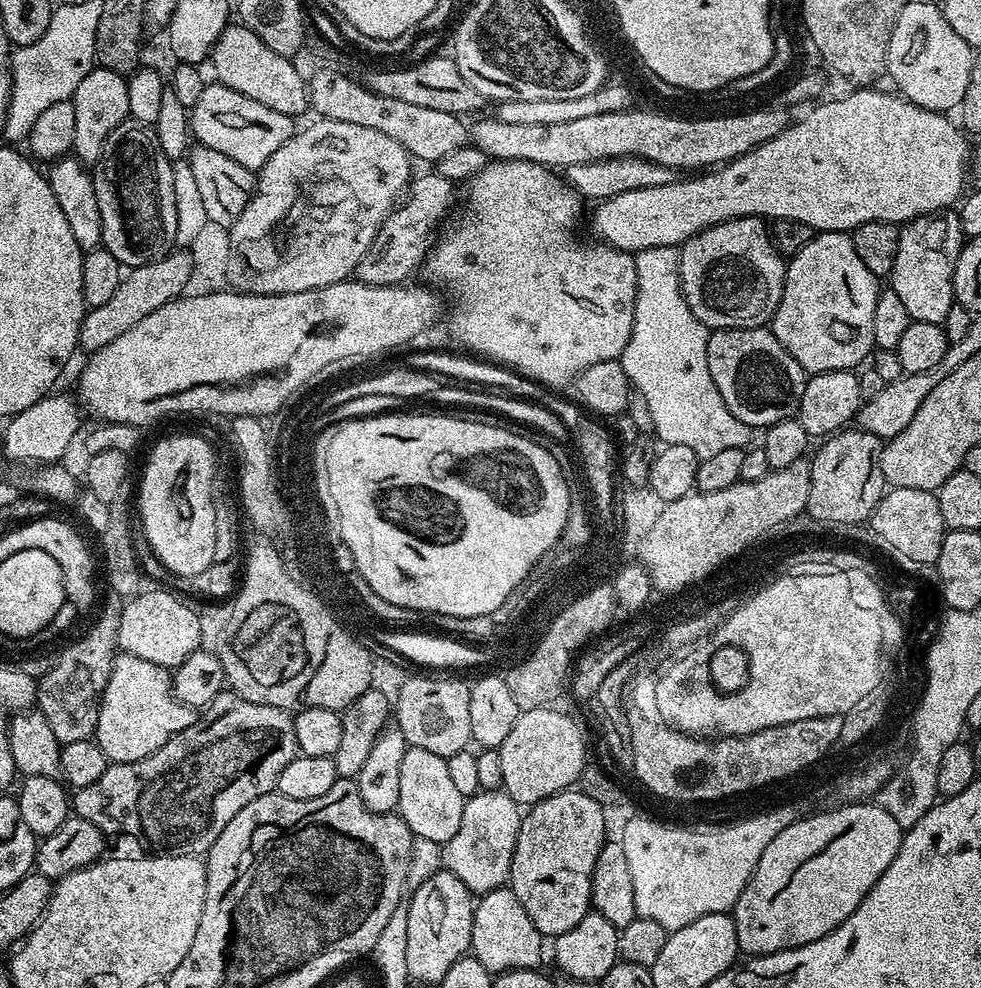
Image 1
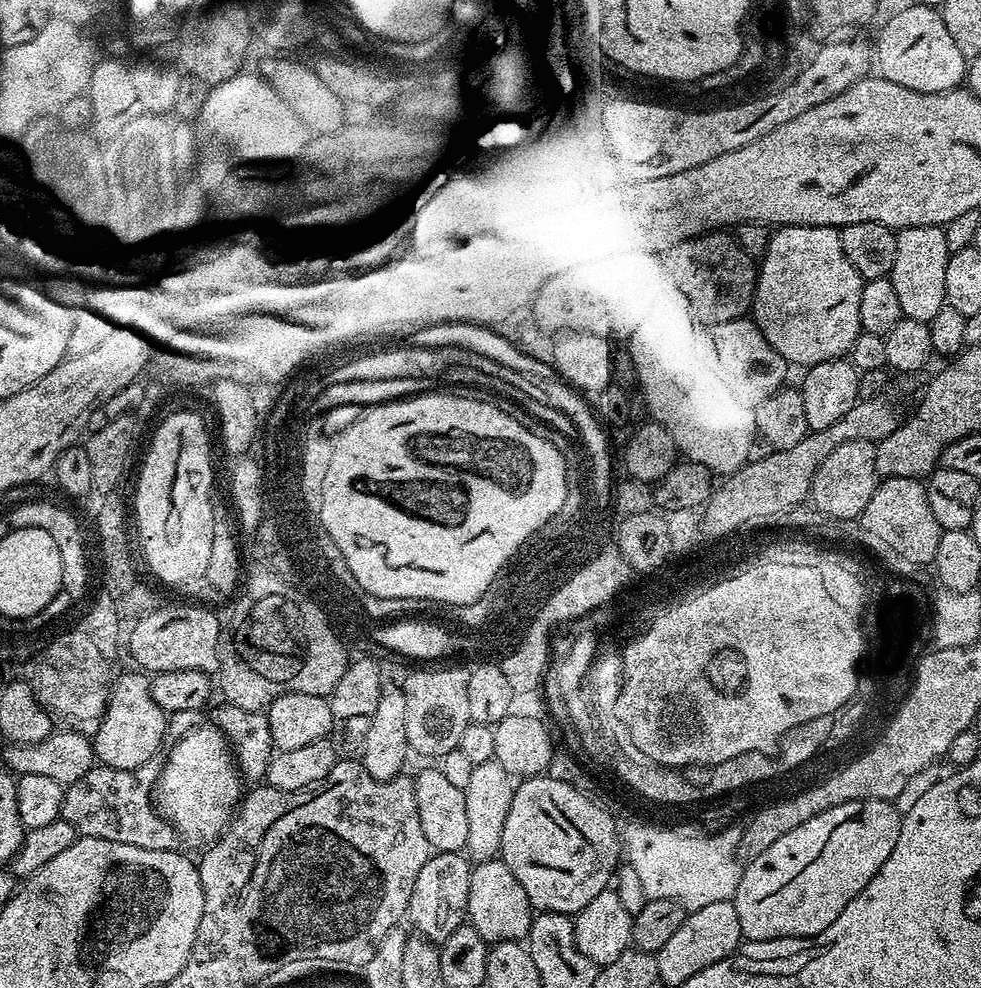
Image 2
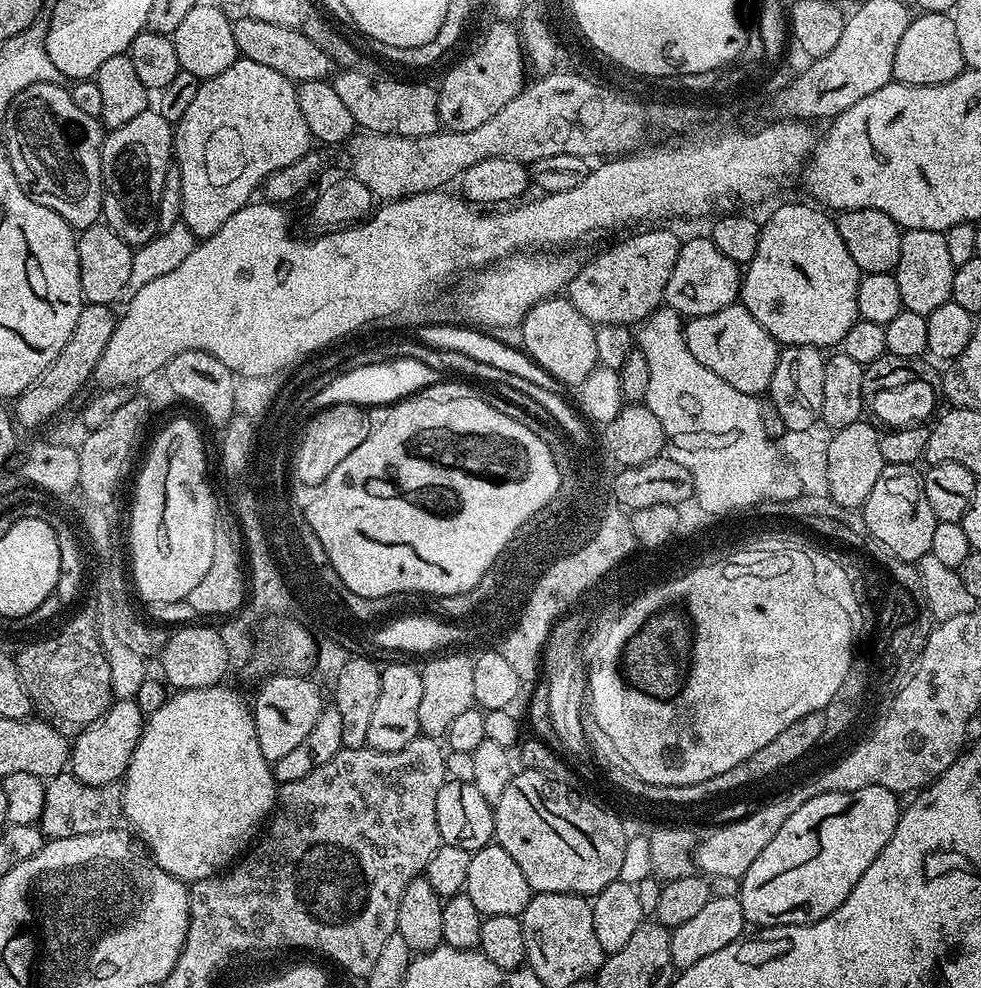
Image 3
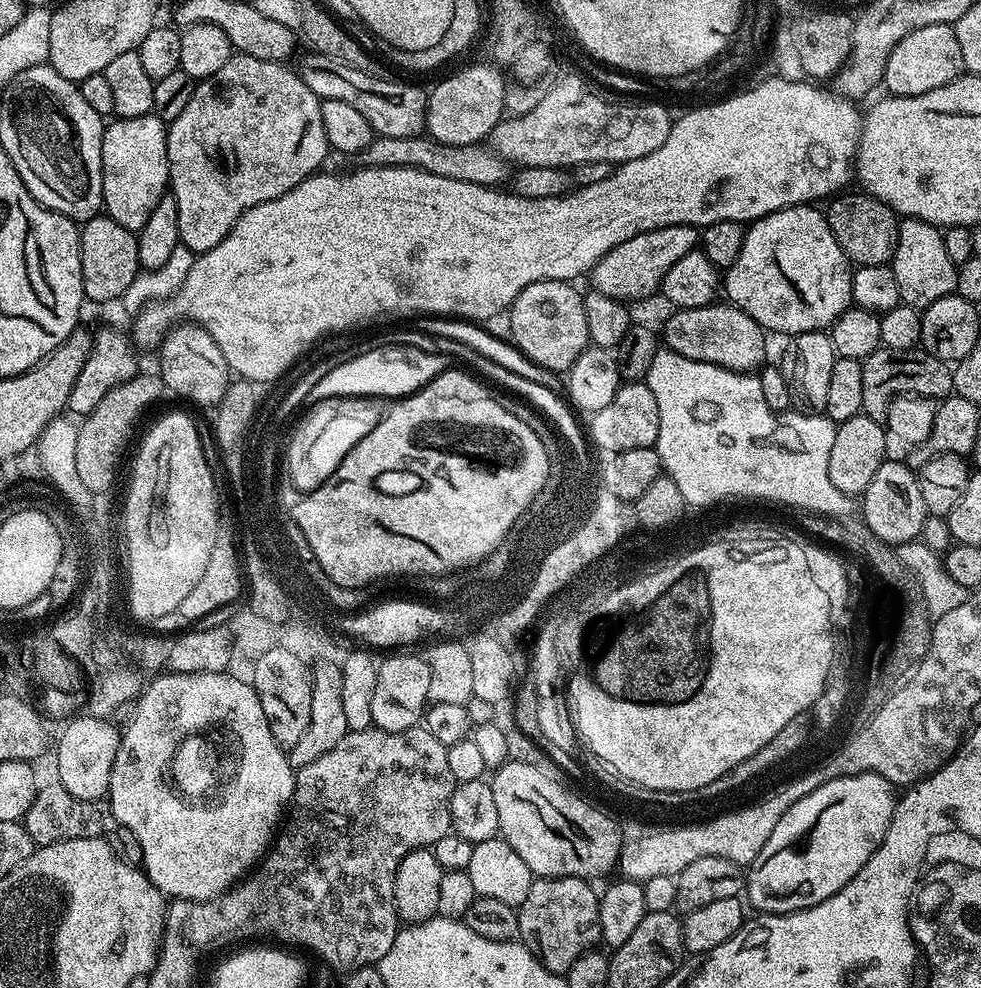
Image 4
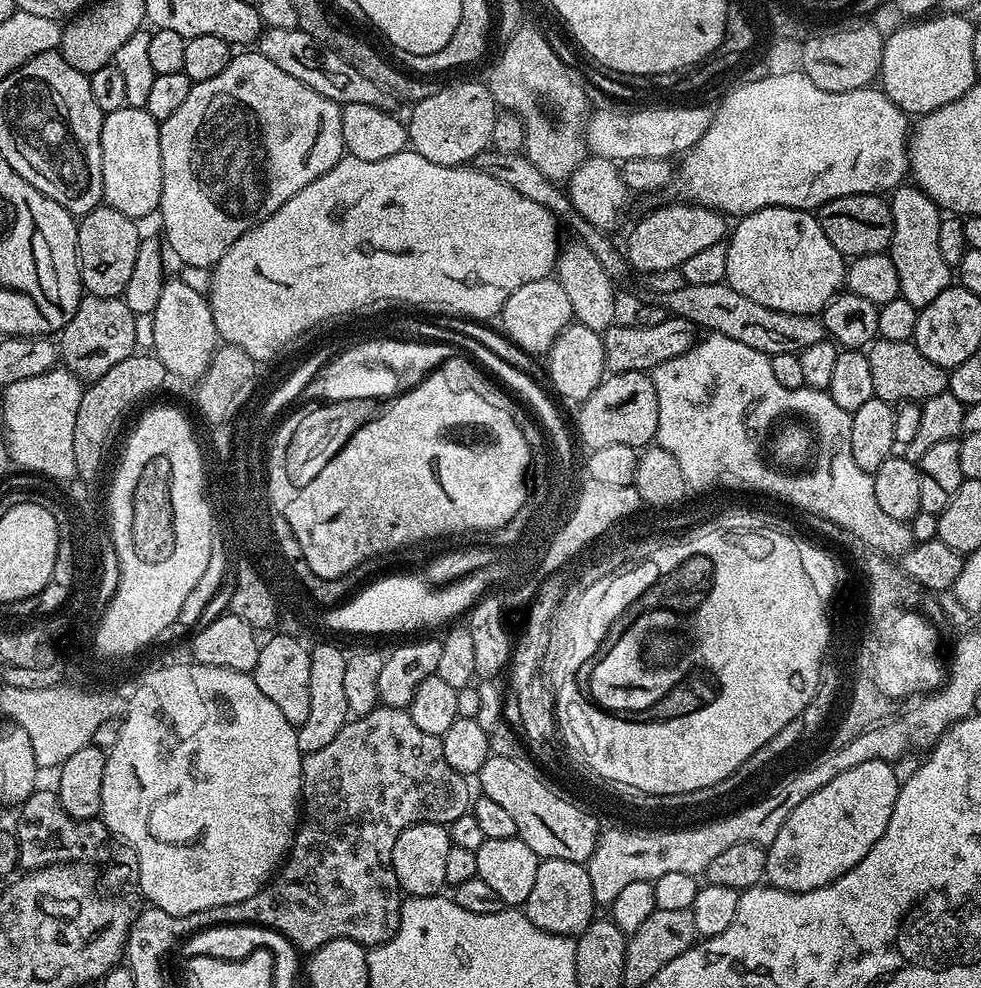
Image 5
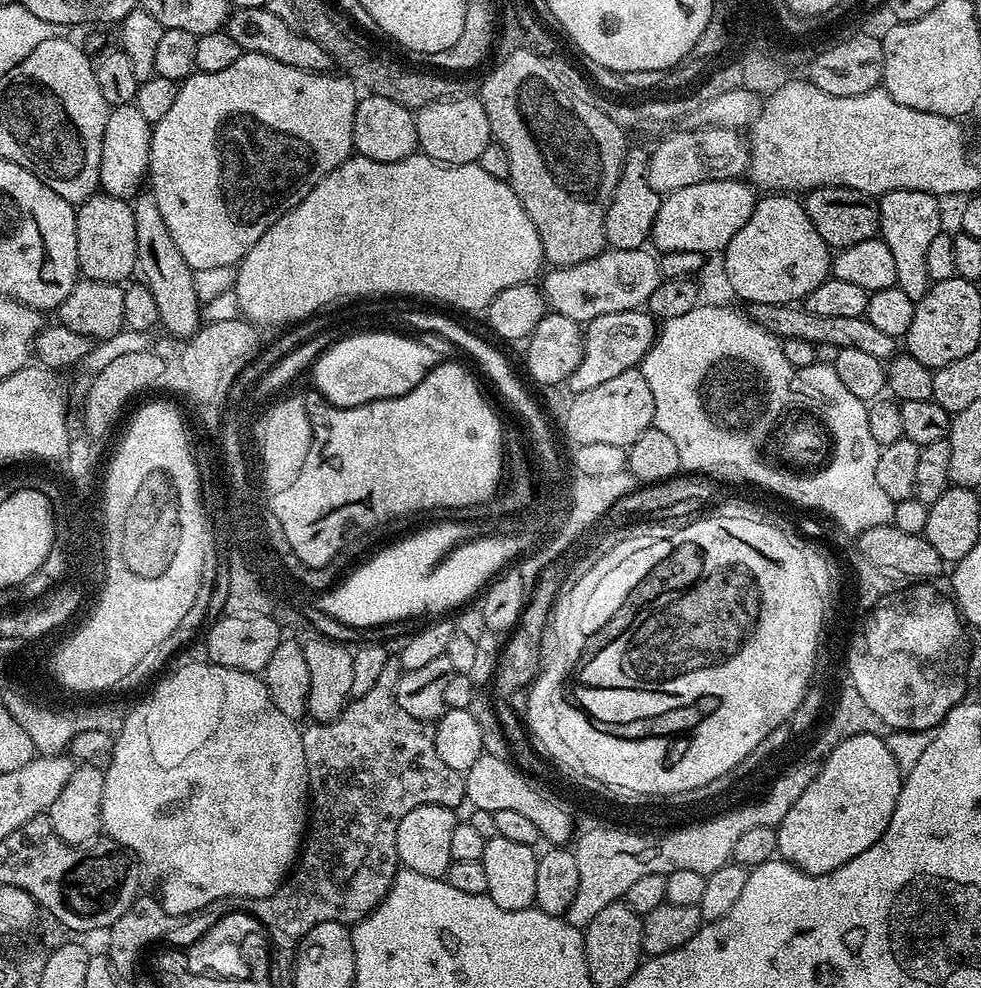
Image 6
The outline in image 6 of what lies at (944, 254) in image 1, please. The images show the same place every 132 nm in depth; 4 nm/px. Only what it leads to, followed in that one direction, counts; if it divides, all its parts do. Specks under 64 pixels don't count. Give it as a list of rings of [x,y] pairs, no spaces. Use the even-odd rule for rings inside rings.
[[[894,190],[879,197],[880,231],[879,239],[890,246],[890,255],[894,258],[894,267],[898,278],[896,287],[907,294],[912,300],[918,301],[928,293],[933,283],[930,274],[926,274],[926,253],[930,242],[938,238],[942,231],[940,224],[941,201],[922,190]]]

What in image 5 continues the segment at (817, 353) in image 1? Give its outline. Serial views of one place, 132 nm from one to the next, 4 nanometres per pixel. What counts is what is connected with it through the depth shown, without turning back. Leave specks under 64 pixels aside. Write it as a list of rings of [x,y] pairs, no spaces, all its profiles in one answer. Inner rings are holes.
[[[763,208],[749,216],[741,216],[735,221],[726,243],[725,281],[738,290],[738,294],[746,294],[746,298],[770,310],[816,316],[823,313],[824,307],[845,287],[846,257],[826,234],[822,234],[822,226],[815,215],[803,208]]]

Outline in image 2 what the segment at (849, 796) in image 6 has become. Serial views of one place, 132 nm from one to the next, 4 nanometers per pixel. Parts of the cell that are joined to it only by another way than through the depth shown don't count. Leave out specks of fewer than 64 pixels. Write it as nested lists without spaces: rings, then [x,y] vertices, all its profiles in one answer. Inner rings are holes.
[[[890,800],[842,802],[842,806],[814,814],[810,822],[794,826],[790,834],[782,834],[782,838],[778,838],[778,842],[771,846],[766,846],[762,854],[751,857],[743,865],[734,897],[743,939],[773,940],[822,934],[822,930],[826,930],[826,926],[830,926],[830,922],[834,922],[834,918],[838,918],[846,906],[850,906],[866,882],[870,882],[870,878],[882,870],[882,862],[890,858],[890,850],[894,850],[898,842],[901,819],[902,814]]]

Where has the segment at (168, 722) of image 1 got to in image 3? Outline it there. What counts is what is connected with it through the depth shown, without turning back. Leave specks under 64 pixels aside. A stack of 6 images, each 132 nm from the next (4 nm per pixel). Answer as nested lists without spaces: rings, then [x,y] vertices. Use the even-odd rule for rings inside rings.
[[[117,699],[101,717],[75,733],[70,744],[70,771],[81,782],[92,788],[107,789],[108,784],[123,781],[124,772],[130,766],[134,746],[144,729],[145,713],[140,711],[135,699]]]

